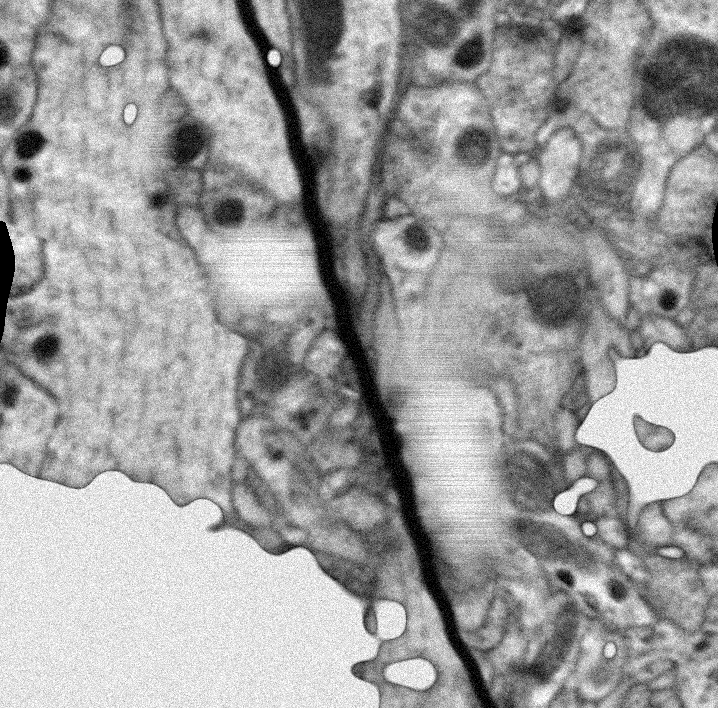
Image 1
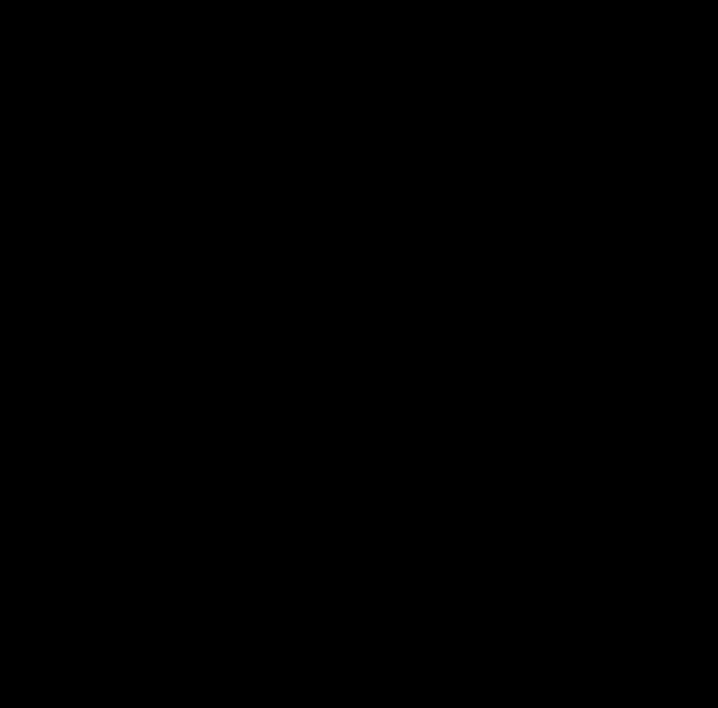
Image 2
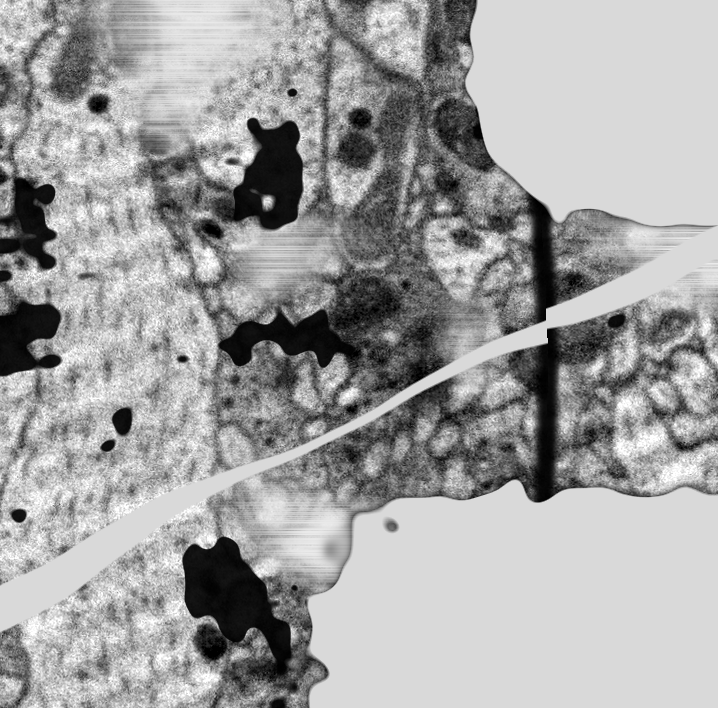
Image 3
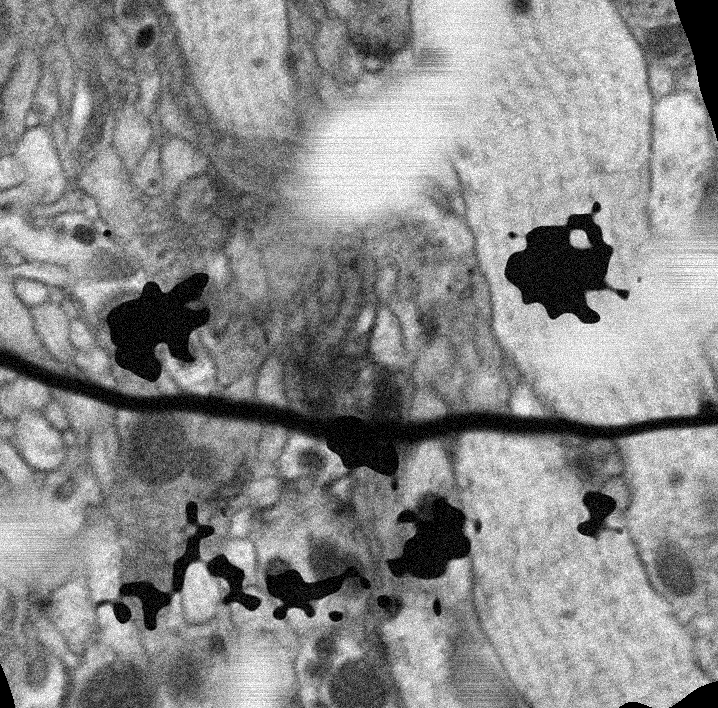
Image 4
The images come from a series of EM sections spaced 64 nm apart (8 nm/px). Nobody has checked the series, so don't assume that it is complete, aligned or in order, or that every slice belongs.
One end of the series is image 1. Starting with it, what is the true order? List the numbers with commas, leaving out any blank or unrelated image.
1, 4, 3

